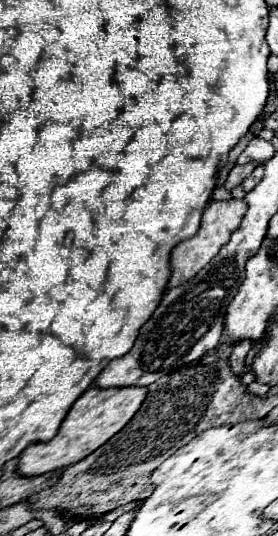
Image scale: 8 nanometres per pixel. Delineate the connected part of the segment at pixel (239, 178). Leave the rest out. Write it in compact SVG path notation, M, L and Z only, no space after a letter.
M252 163L252 165L236 165L230 173L228 173L228 177L226 177L226 181L224 181L224 187L226 187L226 191L232 191L234 187L238 187L250 173L252 173L252 169L256 167L256 163Z

